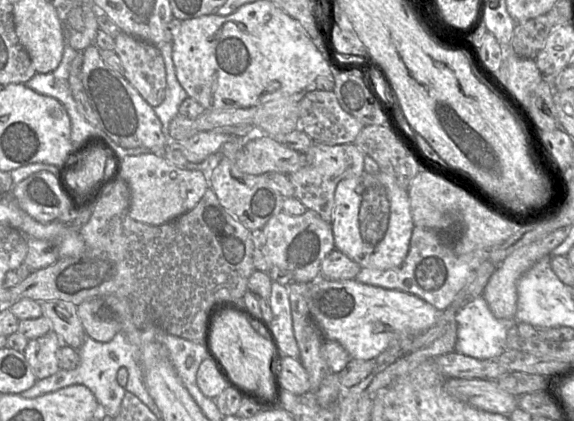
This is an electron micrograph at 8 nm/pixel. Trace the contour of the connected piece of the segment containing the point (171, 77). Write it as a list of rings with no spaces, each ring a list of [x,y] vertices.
[[[172,41],[164,42],[158,46],[164,59],[166,70],[166,93],[163,102],[153,108],[155,114],[162,123],[163,134],[168,137],[169,125],[178,115],[181,103],[188,97],[186,91],[179,83],[172,59],[173,44]]]

